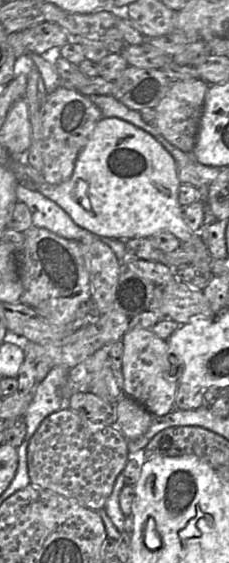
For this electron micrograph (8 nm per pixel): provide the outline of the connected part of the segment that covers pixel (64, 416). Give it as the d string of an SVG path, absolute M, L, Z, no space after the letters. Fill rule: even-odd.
M64 406L48 415L30 439L27 449L28 475L30 484L98 511L104 507L117 476L124 470L129 458L128 440L116 426L92 421Z

